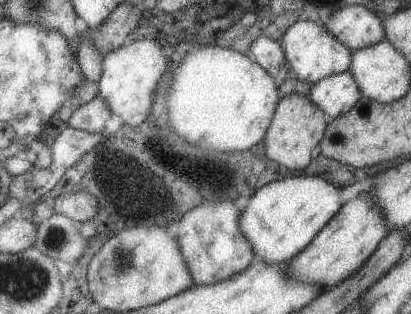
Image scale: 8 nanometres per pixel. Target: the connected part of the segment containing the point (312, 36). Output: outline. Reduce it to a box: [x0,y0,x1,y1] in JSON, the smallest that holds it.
[282,22,353,84]

